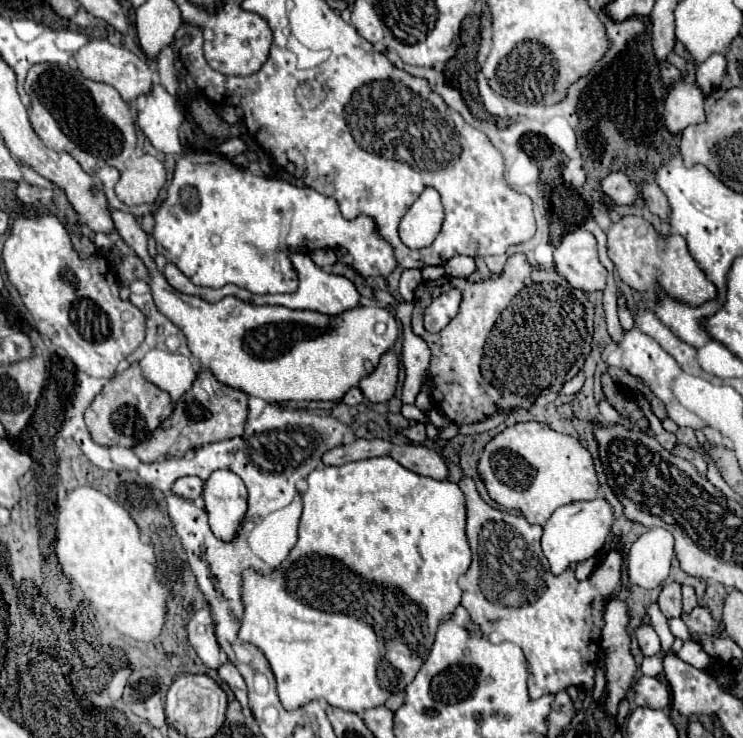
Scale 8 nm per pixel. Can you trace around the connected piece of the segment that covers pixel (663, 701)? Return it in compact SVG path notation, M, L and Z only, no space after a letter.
M641 676L635 684L635 704L663 710L669 706L669 688L657 678Z

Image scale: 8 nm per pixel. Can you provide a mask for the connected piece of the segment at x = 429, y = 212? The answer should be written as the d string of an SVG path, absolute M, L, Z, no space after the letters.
M425 188L399 224L399 238L409 248L433 244L443 224L443 206L435 188Z

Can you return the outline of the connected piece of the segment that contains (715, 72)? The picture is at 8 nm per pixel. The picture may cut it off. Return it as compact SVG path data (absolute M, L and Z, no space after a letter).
M713 54L709 56L699 68L697 68L697 84L699 88L709 94L713 92L715 88L719 88L721 84L721 78L725 74L725 68L727 68L727 60L723 54Z

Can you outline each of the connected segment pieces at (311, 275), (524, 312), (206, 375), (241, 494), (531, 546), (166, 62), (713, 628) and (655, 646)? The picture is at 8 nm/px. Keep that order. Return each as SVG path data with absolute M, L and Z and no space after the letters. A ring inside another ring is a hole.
M293 254L293 268L297 270L299 274L299 288L297 292L293 294L275 294L275 296L257 296L257 294L251 294L239 286L233 286L233 284L227 284L223 288L203 288L203 286L195 286L177 266L173 264L167 264L163 274L167 278L167 282L179 290L179 292L185 292L185 294L193 294L193 296L199 296L207 302L219 302L221 298L225 296L237 296L245 302L251 302L251 304L271 304L271 306L285 306L285 308L293 308L293 310L315 310L315 312L321 312L321 314L329 314L329 316L337 316L337 314L343 314L345 310L351 310L355 306L359 306L361 302L361 294L357 292L355 284L345 278L345 276L337 276L337 274L327 274L325 270L317 268L313 264L313 260L307 256L307 254Z
M523 252L513 254L513 256L507 260L503 272L501 272L497 278L485 278L485 280L481 280L481 282L469 282L469 280L465 280L465 278L449 278L449 276L443 276L443 278L439 278L439 280L423 282L423 284L415 290L415 308L413 308L411 330L413 330L417 336L421 336L421 338L429 344L429 348L431 348L431 368L429 368L429 372L431 372L433 382L435 382L435 394L433 394L433 404L435 404L435 408L439 408L439 410L441 410L449 420L453 420L455 424L475 424L475 422L485 420L487 416L491 416L491 414L497 412L497 410L509 412L509 410L515 410L515 408L529 408L543 390L559 392L561 386L563 386L567 380L571 380L573 376L577 376L577 374L583 370L585 358L587 358L589 352L591 352L593 316L595 316L595 310L593 310L591 300L585 296L585 292L575 290L573 286L569 286L569 282L565 282L563 276L557 276L555 270L543 270L541 266L529 264L529 262L527 262L527 256L525 256ZM449 288L457 288L457 290L463 294L463 298L461 298L461 308L459 308L455 320L451 320L451 322L445 326L445 330L437 332L437 334L425 332L425 328L423 328L423 312L425 312L425 308L431 304L433 298L437 298L441 292L447 292Z
M201 370L191 390L185 392L175 404L173 414L153 432L153 436L147 442L137 444L133 450L143 462L153 462L161 454L183 456L187 450L193 450L197 446L241 436L247 424L247 412L249 412L249 406L247 406L245 392L231 388L227 384L221 384L211 370Z
M217 470L203 488L209 526L217 538L231 542L239 536L247 512L247 490L241 478L229 470Z
M461 476L459 486L467 500L467 538L473 552L473 564L459 578L459 586L463 590L461 606L469 612L471 622L483 632L483 636L491 644L501 644L507 640L521 646L529 666L527 684L531 700L537 700L545 694L557 694L561 690L567 690L569 686L577 686L585 692L593 690L597 672L595 666L597 652L601 642L601 630L605 624L603 620L605 606L613 598L631 596L631 590L621 582L621 566L623 566L621 550L619 548L611 550L585 580L577 580L575 572L569 568L559 576L555 576L541 550L541 534L543 534L541 526L533 526L519 514L501 512L483 502L469 476Z
M165 48L159 56L157 56L157 80L159 84L173 96L177 96L179 92L179 80L177 80L177 72L173 68L173 50Z
M695 606L691 612L683 612L681 620L687 624L689 632L693 636L699 634L707 634L707 636L715 636L715 632L723 632L723 622L713 620L711 610L707 606Z
M641 626L637 630L637 642L641 646L643 656L655 656L661 652L661 644L659 644L659 636L655 634L655 630L651 626Z

